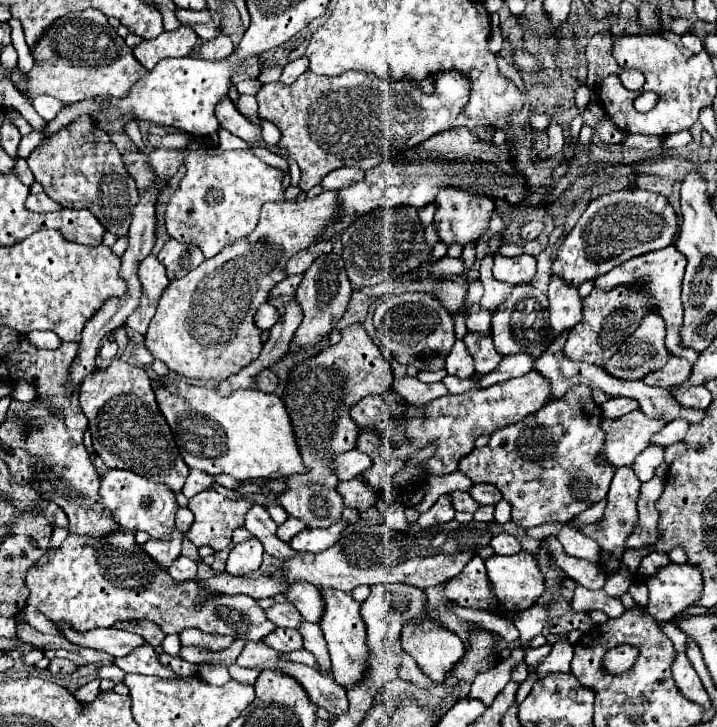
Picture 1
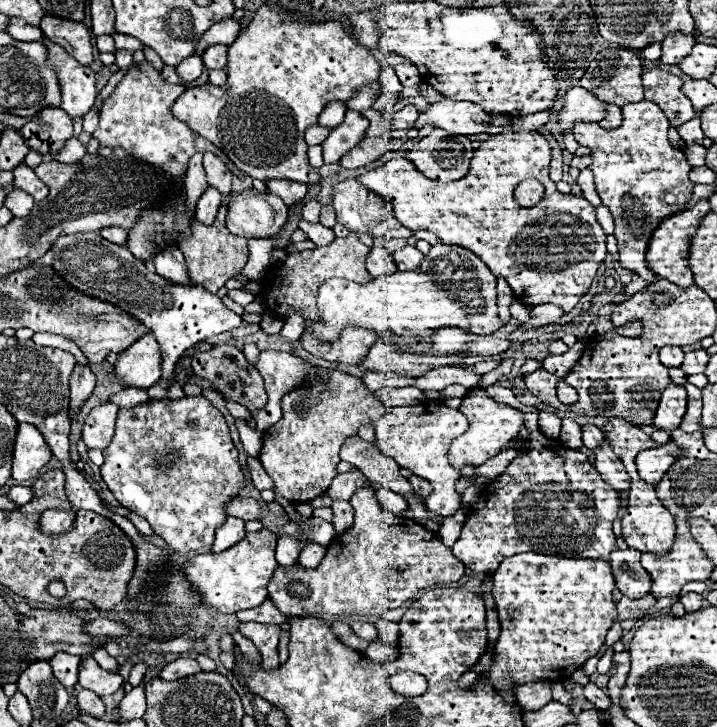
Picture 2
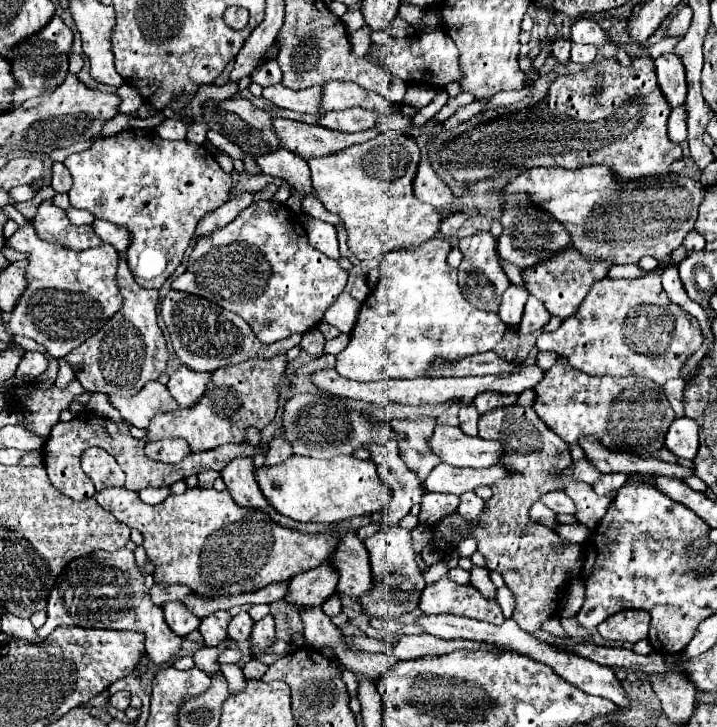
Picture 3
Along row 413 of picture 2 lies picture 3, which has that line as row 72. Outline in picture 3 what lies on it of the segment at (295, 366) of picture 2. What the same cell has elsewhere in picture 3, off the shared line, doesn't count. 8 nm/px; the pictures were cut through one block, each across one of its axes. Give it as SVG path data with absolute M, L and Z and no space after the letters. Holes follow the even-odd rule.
M268 60L264 62L256 72L252 72L252 82L260 84L260 86L274 86L280 84L280 66L276 64L276 60Z

